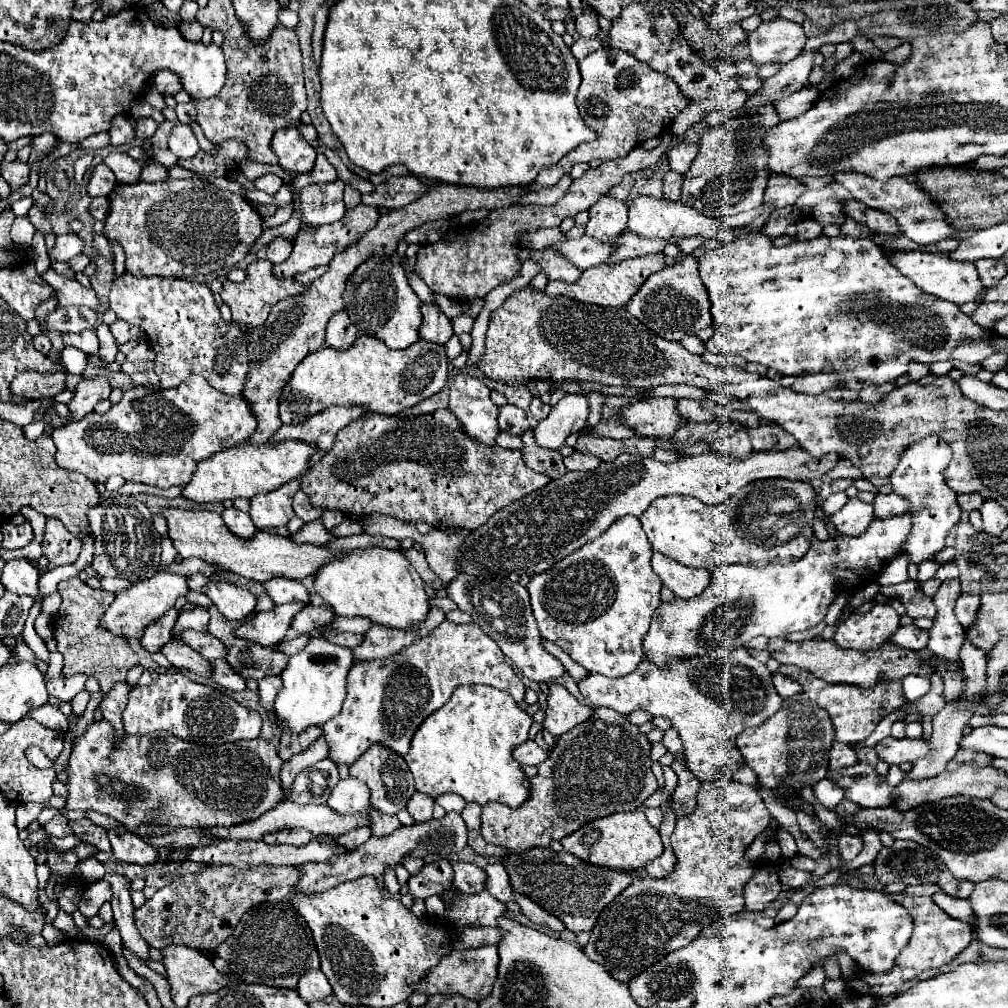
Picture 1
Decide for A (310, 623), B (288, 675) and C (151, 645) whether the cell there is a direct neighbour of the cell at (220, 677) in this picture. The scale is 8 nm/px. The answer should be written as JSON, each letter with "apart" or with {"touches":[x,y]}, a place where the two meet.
{"A":"apart","B":"apart","C":"apart"}

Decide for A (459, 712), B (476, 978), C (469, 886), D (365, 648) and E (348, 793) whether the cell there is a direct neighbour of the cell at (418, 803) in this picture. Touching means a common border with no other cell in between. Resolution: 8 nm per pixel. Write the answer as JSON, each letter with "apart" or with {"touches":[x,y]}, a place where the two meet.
{"A":{"touches":[426,794]},"B":"apart","C":"apart","D":"apart","E":"apart"}

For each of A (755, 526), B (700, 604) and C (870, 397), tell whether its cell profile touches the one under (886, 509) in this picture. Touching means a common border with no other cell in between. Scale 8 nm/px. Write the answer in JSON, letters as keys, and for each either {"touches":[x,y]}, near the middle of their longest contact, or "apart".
{"A":"apart","B":{"touches":[891,516]},"C":"apart"}

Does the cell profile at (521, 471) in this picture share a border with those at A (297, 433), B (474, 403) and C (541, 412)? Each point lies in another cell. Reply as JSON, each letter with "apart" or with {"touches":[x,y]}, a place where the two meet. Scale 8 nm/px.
{"A":{"touches":[345,427]},"B":{"touches":[465,433]},"C":"apart"}

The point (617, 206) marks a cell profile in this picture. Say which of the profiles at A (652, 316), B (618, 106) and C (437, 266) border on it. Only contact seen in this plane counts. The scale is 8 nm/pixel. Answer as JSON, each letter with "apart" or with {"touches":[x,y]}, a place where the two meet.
{"A":"apart","B":"apart","C":{"touches":[597,200]}}

